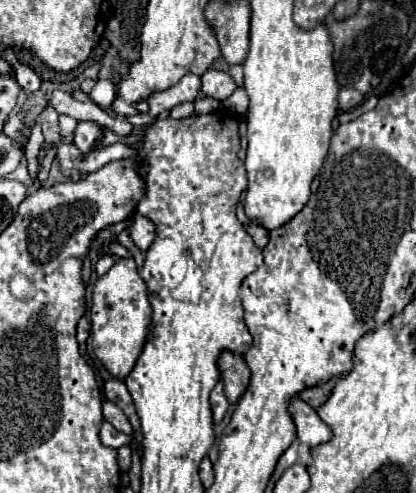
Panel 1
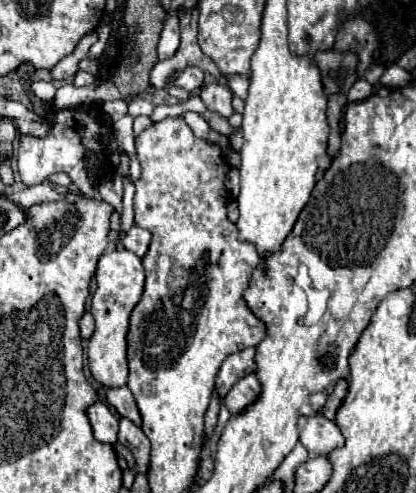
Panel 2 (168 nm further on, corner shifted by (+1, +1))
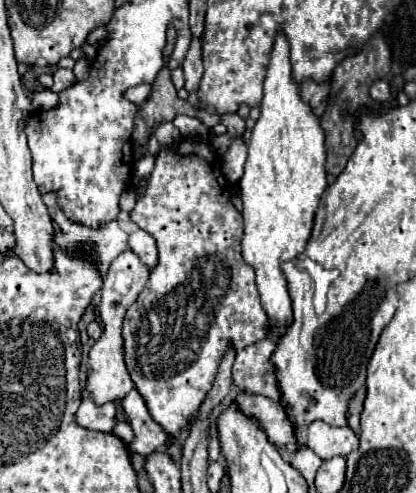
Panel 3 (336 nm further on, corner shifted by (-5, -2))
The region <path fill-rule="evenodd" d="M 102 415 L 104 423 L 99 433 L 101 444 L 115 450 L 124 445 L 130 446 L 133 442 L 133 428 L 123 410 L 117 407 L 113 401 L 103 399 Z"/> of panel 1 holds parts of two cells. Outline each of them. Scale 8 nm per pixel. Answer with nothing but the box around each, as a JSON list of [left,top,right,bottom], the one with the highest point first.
[[102,399,133,435],[99,422,133,450]]

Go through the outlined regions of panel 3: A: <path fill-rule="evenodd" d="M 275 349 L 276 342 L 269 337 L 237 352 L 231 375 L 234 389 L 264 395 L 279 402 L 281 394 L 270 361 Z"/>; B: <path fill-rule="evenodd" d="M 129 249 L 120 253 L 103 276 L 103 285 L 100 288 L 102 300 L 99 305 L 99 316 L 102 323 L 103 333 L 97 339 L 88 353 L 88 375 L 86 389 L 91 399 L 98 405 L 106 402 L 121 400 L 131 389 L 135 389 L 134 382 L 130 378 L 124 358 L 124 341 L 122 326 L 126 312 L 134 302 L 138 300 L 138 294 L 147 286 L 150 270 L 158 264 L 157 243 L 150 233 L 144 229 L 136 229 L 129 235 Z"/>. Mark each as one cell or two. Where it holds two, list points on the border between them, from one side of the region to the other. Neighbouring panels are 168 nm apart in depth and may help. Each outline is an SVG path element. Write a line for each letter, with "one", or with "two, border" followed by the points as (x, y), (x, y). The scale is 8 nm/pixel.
A: one
B: two, border (129, 249), (140, 259), (150, 269)

